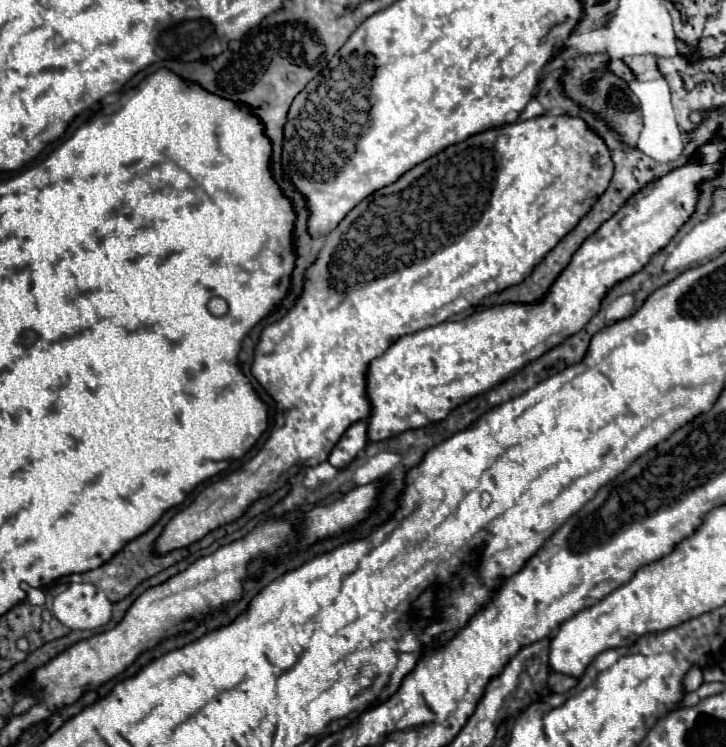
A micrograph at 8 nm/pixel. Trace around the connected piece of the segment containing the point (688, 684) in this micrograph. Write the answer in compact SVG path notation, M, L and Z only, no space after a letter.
M694 665L686 675L684 675L684 679L682 679L682 685L684 685L684 689L690 693L690 691L696 691L700 685L702 685L702 671L700 671L700 667L698 665Z

